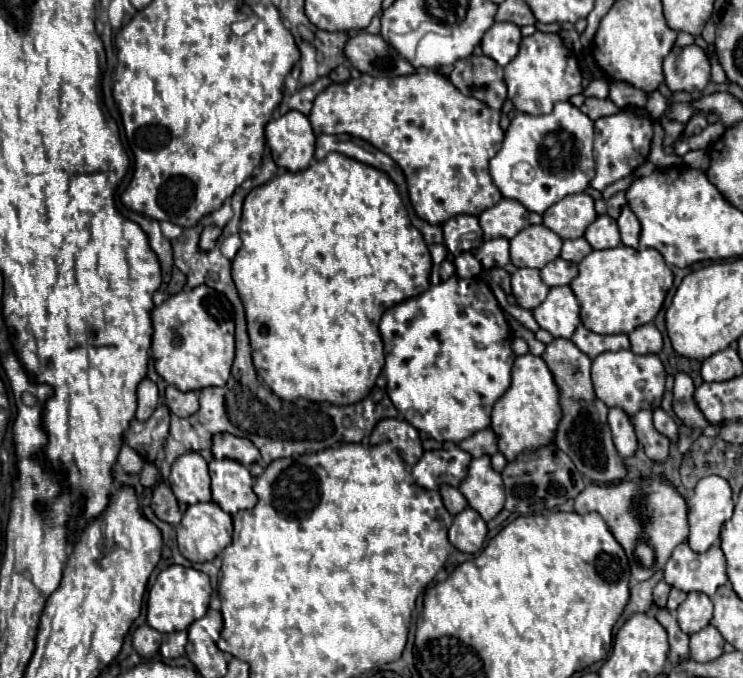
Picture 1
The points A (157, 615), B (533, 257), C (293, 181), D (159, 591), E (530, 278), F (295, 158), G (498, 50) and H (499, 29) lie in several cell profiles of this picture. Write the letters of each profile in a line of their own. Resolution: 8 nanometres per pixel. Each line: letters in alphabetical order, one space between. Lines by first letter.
A D
B
C
E
F
G H

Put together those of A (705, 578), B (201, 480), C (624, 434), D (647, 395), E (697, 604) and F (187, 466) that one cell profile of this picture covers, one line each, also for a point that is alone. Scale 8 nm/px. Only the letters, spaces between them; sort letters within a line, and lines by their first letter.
A
B F
C
D
E

